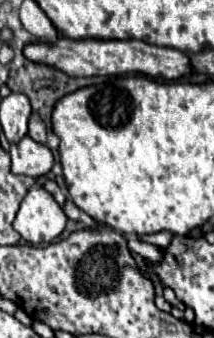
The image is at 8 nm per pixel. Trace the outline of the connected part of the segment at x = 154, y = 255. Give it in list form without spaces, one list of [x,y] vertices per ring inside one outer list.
[[[135,233],[125,234],[125,238],[131,252],[140,254],[153,263],[159,263],[162,260],[163,254],[161,248],[140,241]]]

